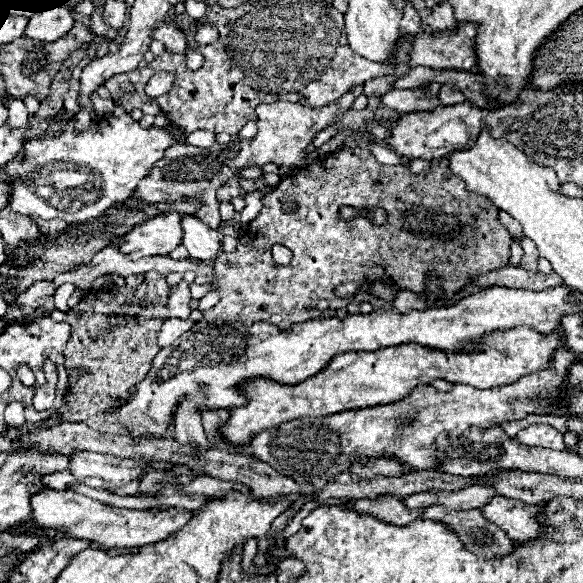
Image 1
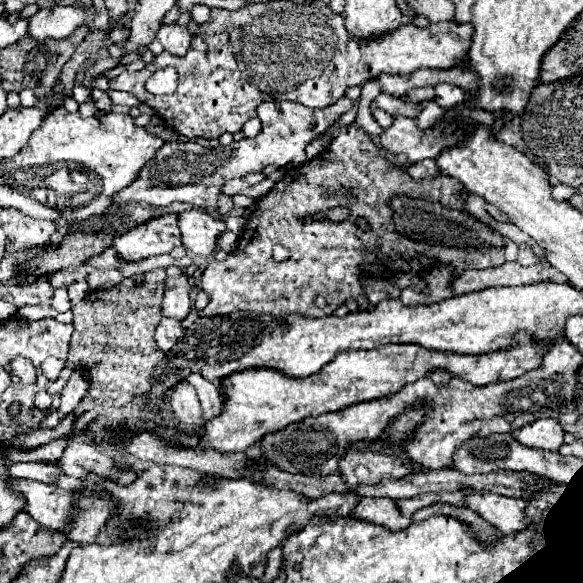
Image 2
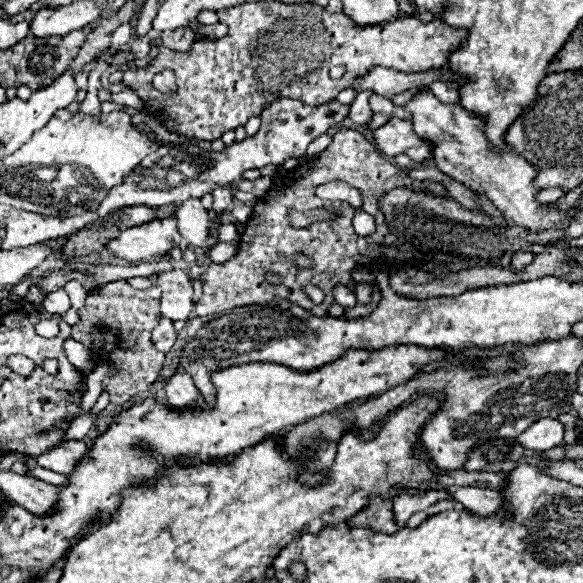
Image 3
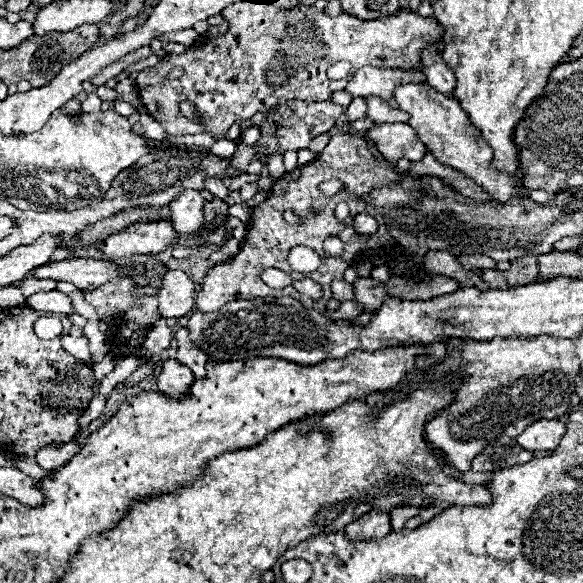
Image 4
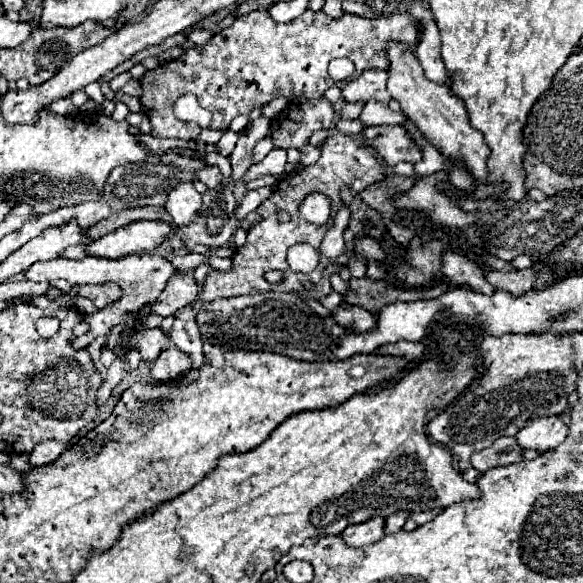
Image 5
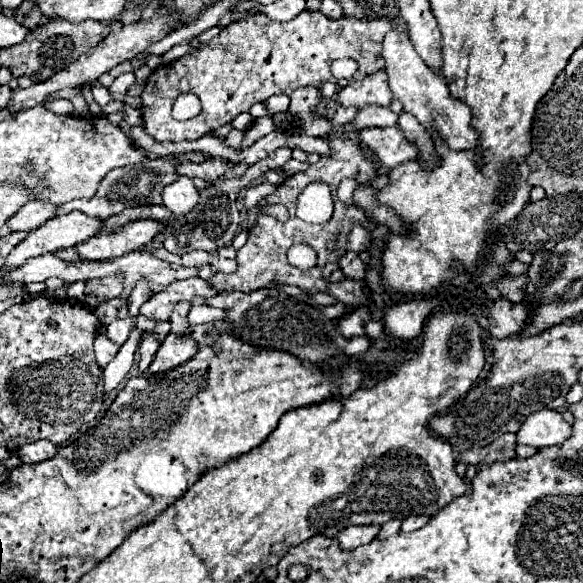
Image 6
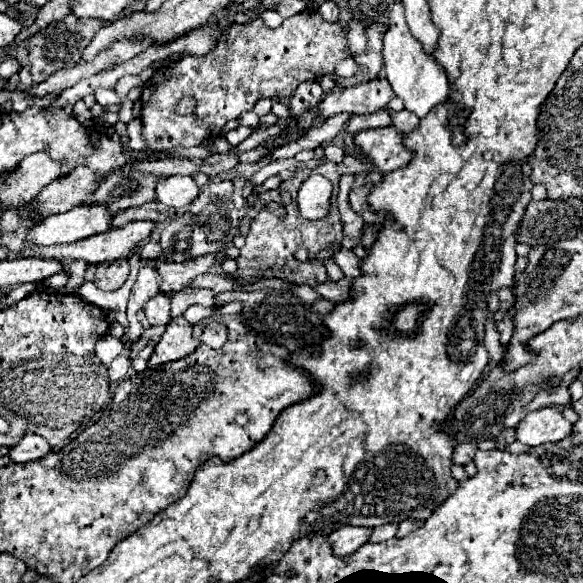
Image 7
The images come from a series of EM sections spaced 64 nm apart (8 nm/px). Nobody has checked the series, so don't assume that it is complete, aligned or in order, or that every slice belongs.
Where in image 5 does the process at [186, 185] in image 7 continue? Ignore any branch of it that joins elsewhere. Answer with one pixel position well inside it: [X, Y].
[184, 203]

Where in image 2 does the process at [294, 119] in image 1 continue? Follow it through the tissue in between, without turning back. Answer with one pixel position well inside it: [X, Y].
[184, 172]

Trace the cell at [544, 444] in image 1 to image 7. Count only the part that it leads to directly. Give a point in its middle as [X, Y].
[546, 426]

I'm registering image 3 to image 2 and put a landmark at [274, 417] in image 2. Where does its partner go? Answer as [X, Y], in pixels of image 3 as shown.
[274, 417]

